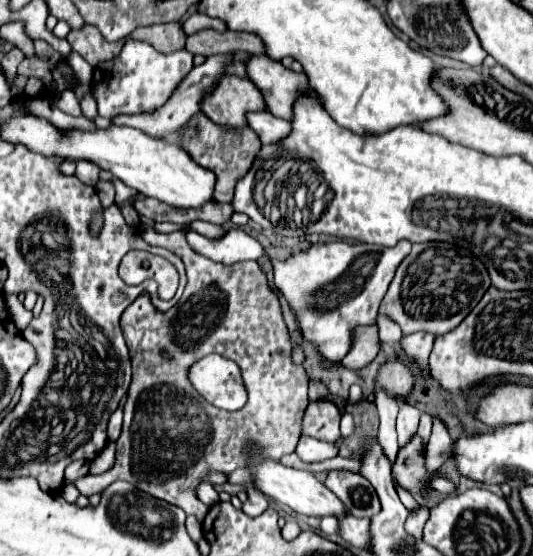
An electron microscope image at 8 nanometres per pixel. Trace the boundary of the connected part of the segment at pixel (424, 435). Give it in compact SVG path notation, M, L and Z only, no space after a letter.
M422 412L417 433L422 438L424 447L426 447L428 444L428 440L432 430L432 425L432 417L430 417L428 413Z

